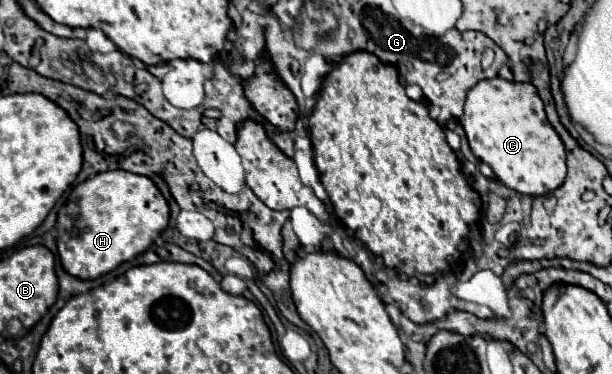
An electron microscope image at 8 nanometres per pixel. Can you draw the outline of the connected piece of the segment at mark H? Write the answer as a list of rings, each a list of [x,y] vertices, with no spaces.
[[[123,169],[97,173],[95,177],[89,177],[87,181],[79,183],[71,191],[69,203],[65,203],[57,213],[57,249],[61,265],[73,277],[97,279],[117,269],[121,263],[131,261],[137,255],[145,253],[153,243],[153,239],[167,227],[167,223],[169,223],[169,205],[149,177],[129,173]]]

